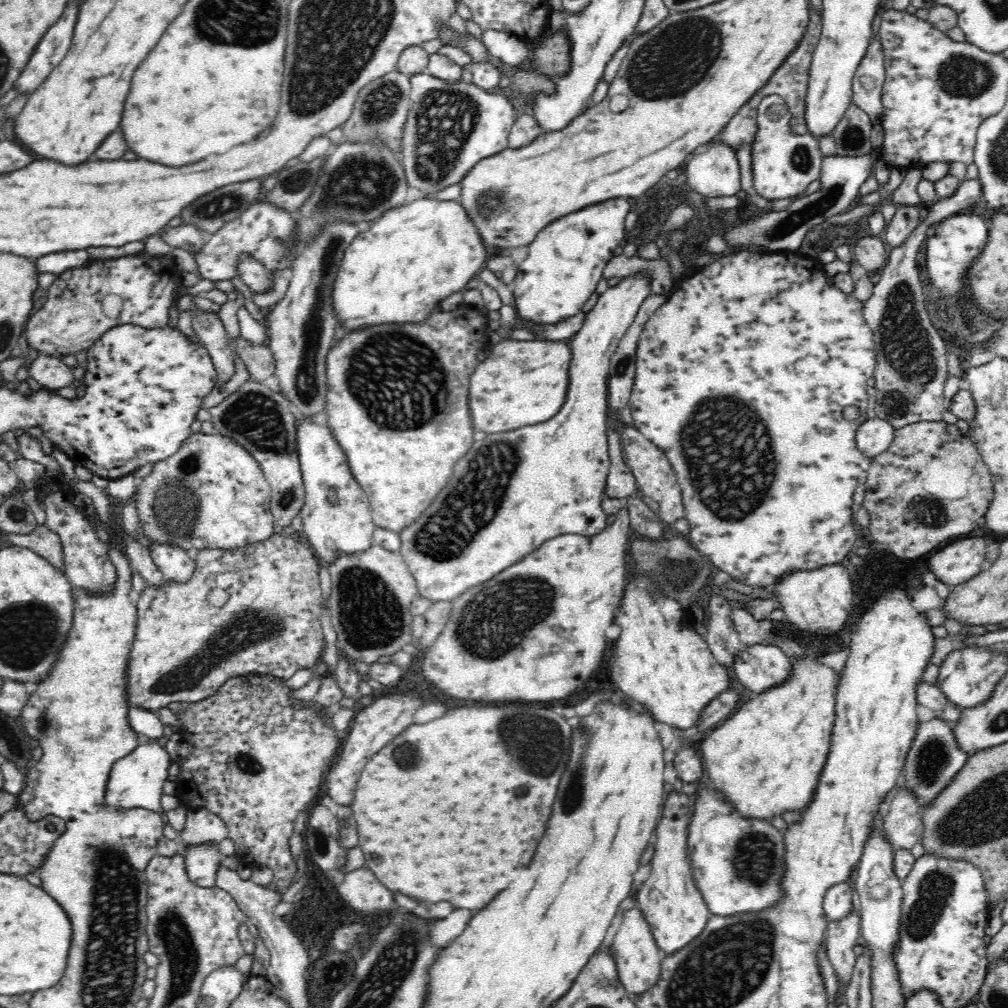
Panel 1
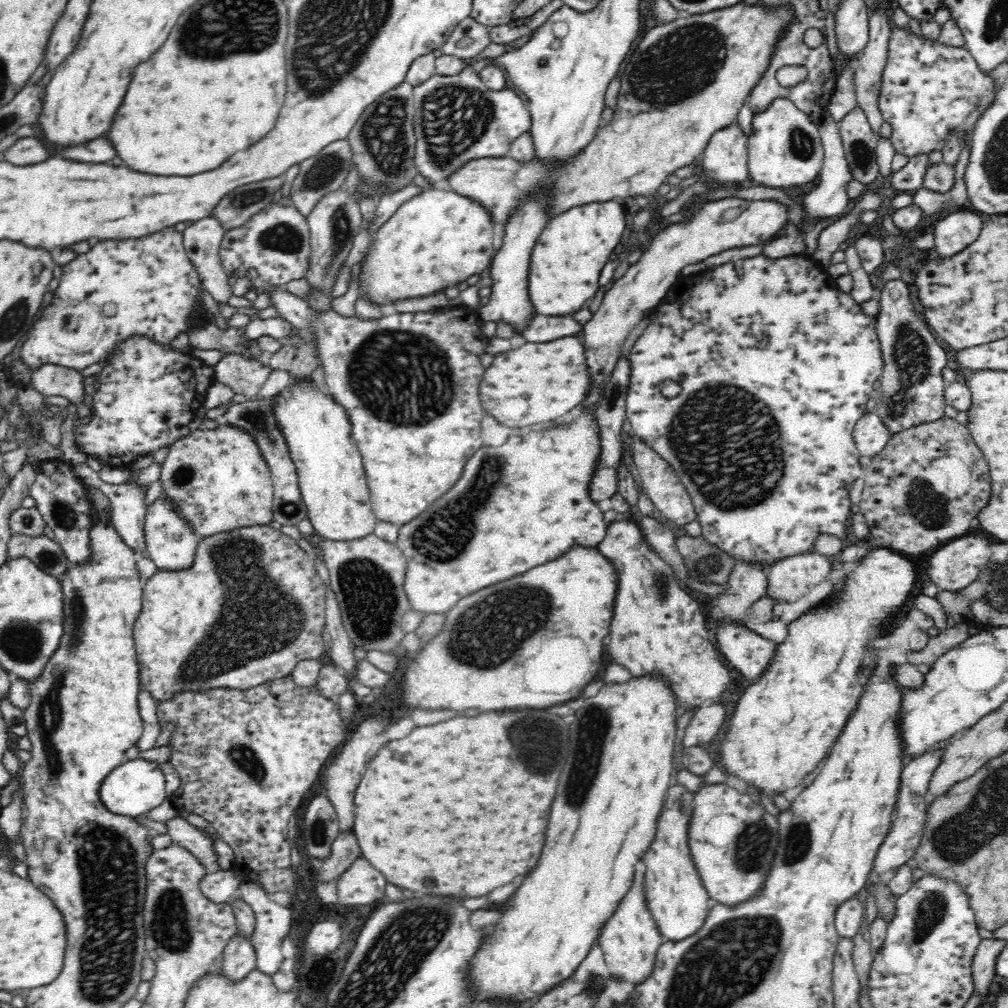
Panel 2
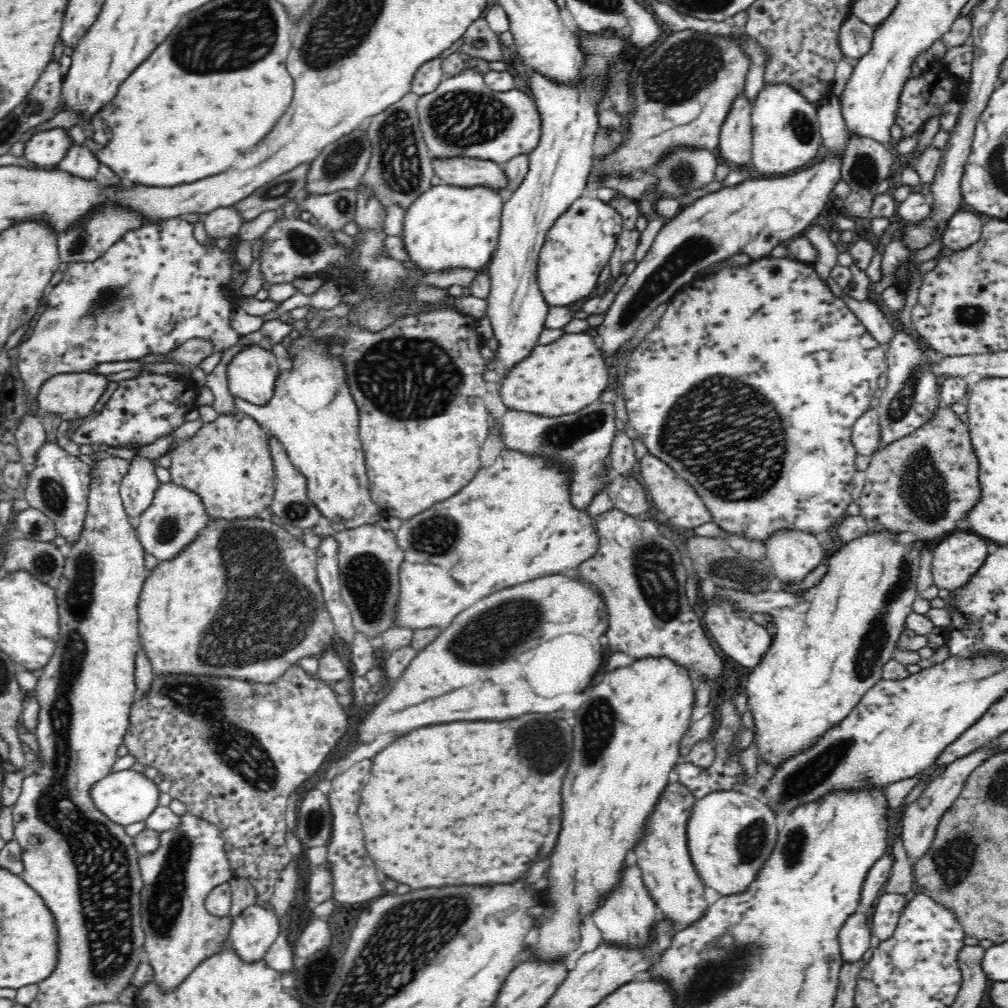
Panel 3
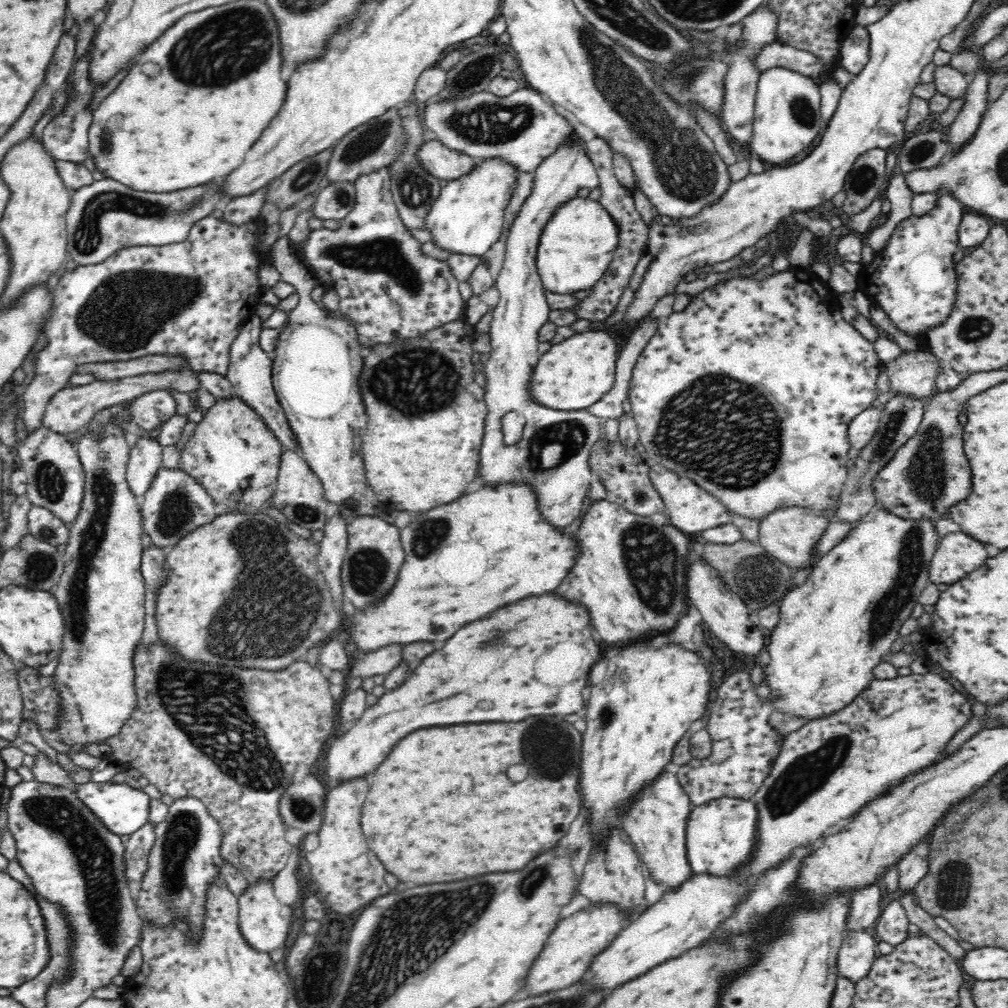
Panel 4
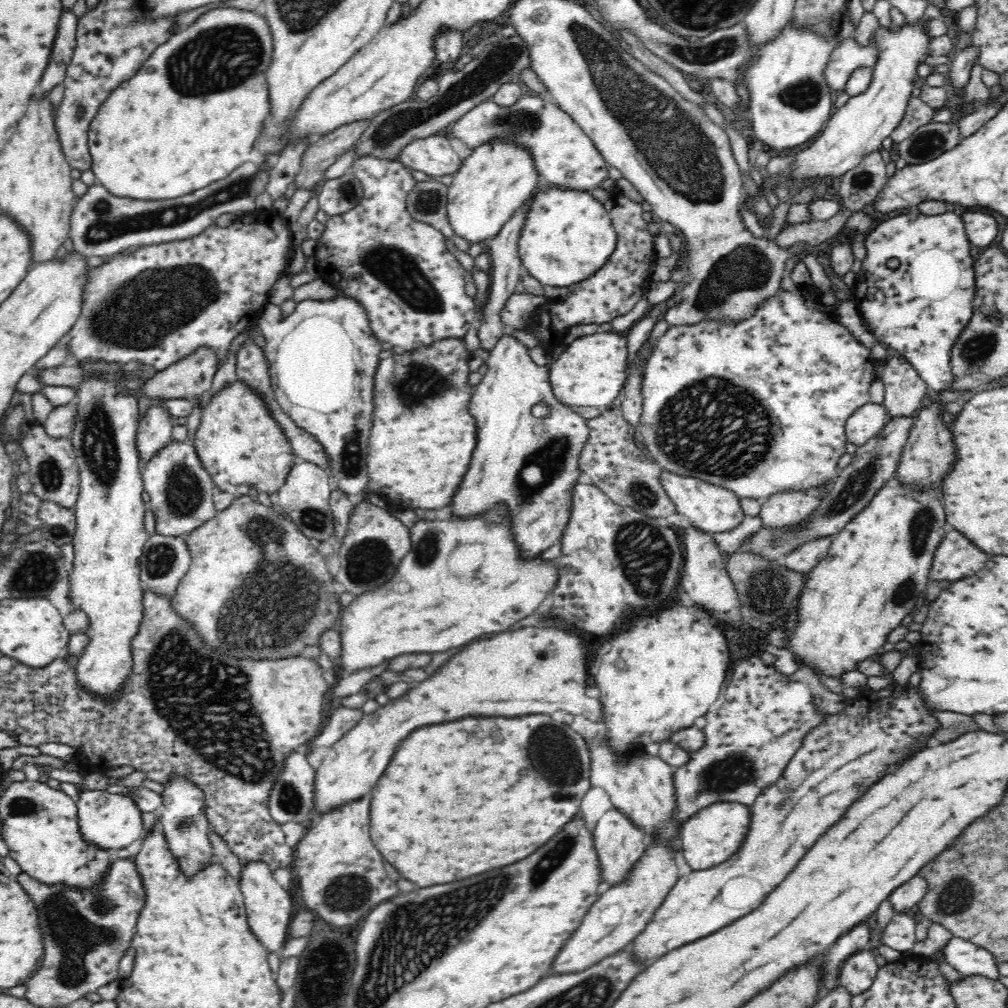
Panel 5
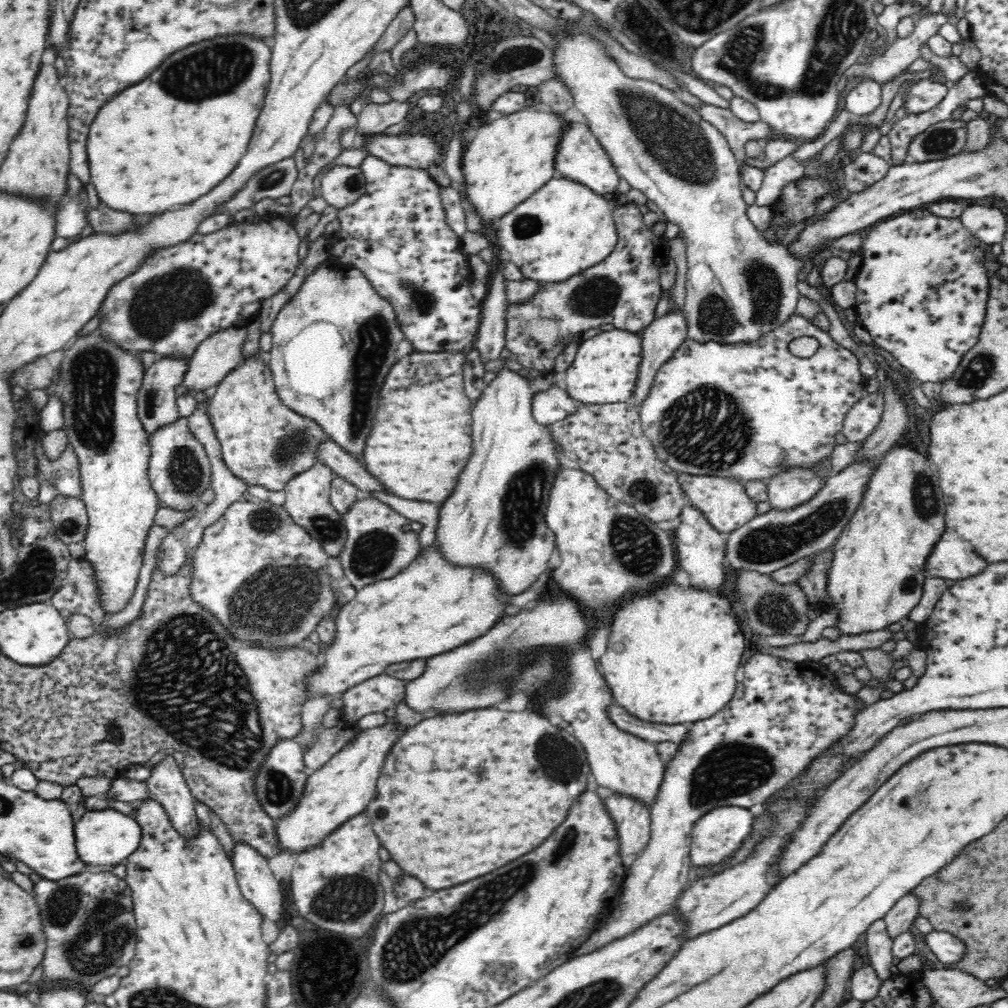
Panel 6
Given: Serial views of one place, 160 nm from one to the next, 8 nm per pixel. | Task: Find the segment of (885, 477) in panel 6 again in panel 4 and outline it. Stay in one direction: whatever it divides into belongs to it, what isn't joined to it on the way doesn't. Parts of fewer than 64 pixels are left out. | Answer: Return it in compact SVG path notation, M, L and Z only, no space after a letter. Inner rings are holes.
M885 508L876 510L870 518L870 521L858 521L852 523L848 534L844 536L844 540L840 544L836 544L822 555L811 566L807 580L796 585L780 604L780 622L778 626L770 634L770 644L768 644L768 653L772 662L766 668L766 680L774 690L774 698L780 698L786 702L786 712L794 714L794 716L802 716L812 721L815 719L825 719L826 716L833 715L834 712L841 711L842 708L848 706L853 699L856 699L866 687L868 682L872 682L875 678L873 668L882 662L882 656L886 652L891 652L892 643L901 636L901 627L906 620L910 619L914 606L918 603L921 593L927 588L929 581L929 568L936 552L936 546L940 542L940 536L936 531L935 521L930 519L918 519L916 522L912 519L902 519L899 516L892 515Z

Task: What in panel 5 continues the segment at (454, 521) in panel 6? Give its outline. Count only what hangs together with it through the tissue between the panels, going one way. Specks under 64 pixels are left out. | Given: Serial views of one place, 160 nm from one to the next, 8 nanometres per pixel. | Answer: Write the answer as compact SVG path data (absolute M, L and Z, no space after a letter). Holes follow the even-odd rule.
M505 334L499 337L490 350L487 365L488 370L480 384L473 388L469 402L470 414L474 416L478 428L478 448L474 450L470 472L466 472L462 488L458 488L458 496L454 496L450 502L451 511L458 517L482 517L491 506L504 504L506 512L514 516L514 536L518 536L522 552L526 552L526 556L540 556L544 552L554 551L555 543L560 541L569 523L572 511L570 498L581 470L578 458L584 442L588 440L588 425L584 417L555 398L548 382L549 365L534 363L529 347L521 344L518 338ZM538 402L545 402L553 408L547 417L532 415L531 410Z

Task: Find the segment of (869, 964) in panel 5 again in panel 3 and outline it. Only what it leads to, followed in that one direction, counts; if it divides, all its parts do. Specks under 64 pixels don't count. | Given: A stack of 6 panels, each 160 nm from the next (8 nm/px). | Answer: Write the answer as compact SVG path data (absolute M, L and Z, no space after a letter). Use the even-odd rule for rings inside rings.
M858 910L843 922L839 932L839 947L844 963L857 963L870 948L871 929L868 917Z

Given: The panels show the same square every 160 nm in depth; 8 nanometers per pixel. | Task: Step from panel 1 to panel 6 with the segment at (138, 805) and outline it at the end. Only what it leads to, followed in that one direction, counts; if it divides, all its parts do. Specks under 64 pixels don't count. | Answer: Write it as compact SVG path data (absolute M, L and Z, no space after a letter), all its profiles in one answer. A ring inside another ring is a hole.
M115 809L86 811L74 824L76 851L84 865L116 867L138 848L142 836L136 819Z

